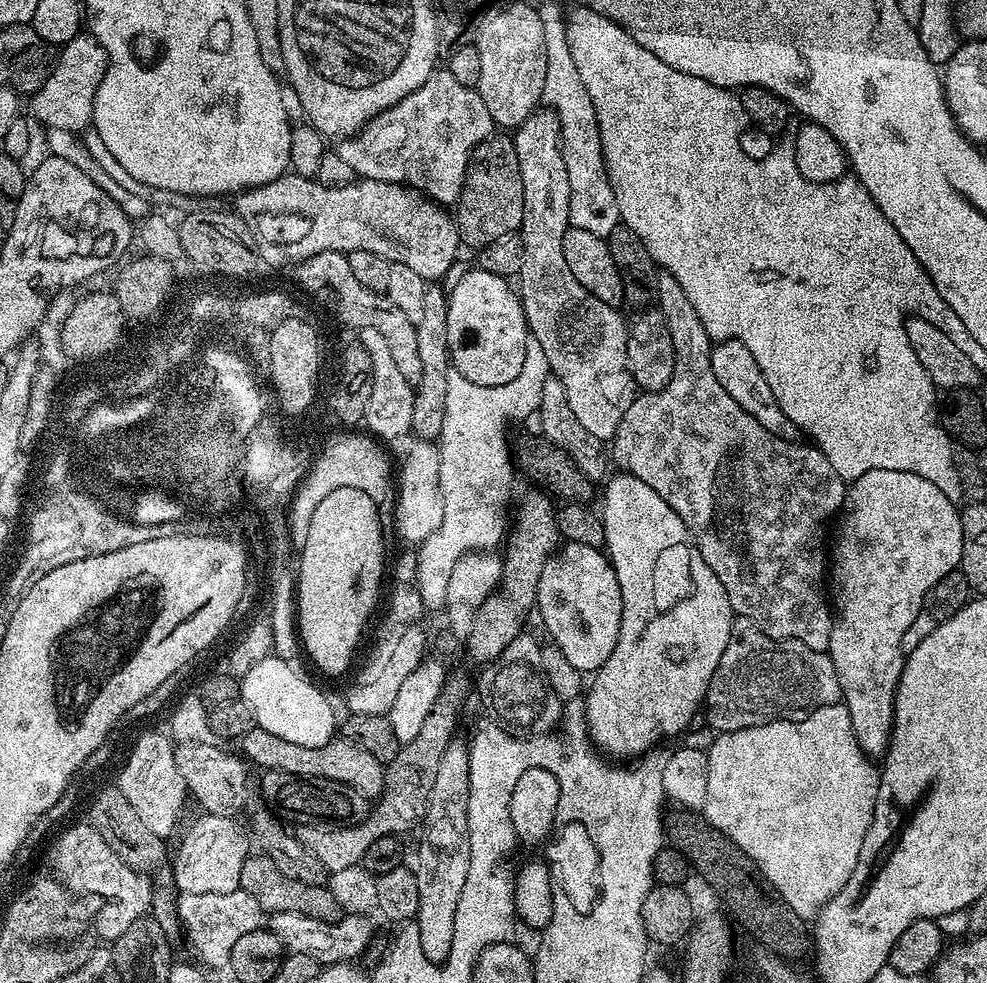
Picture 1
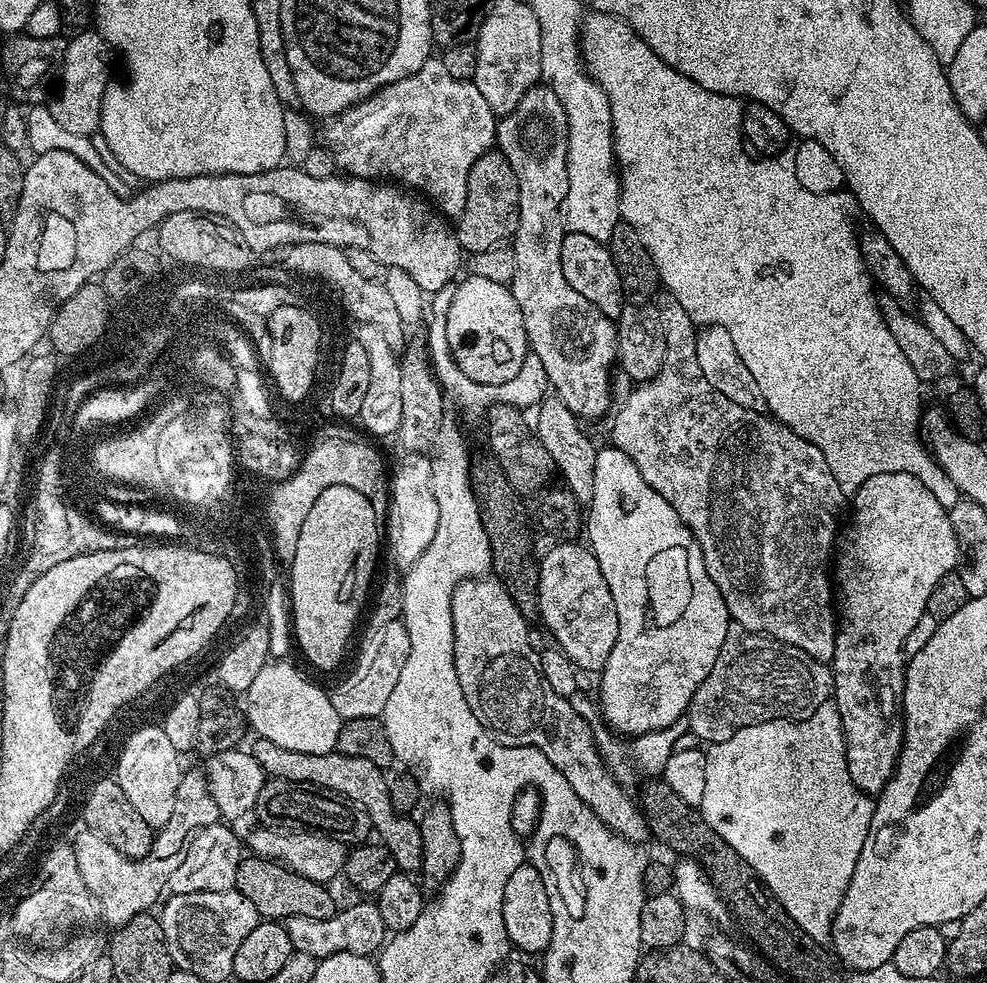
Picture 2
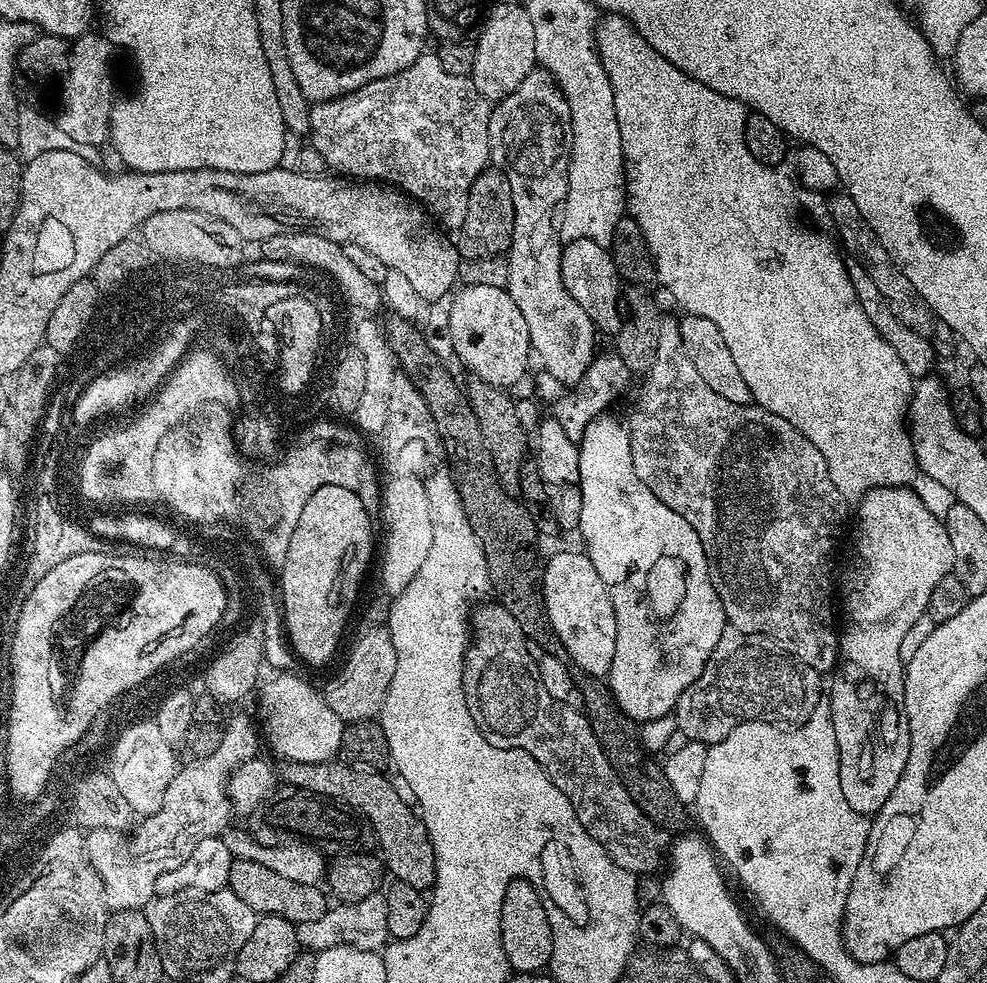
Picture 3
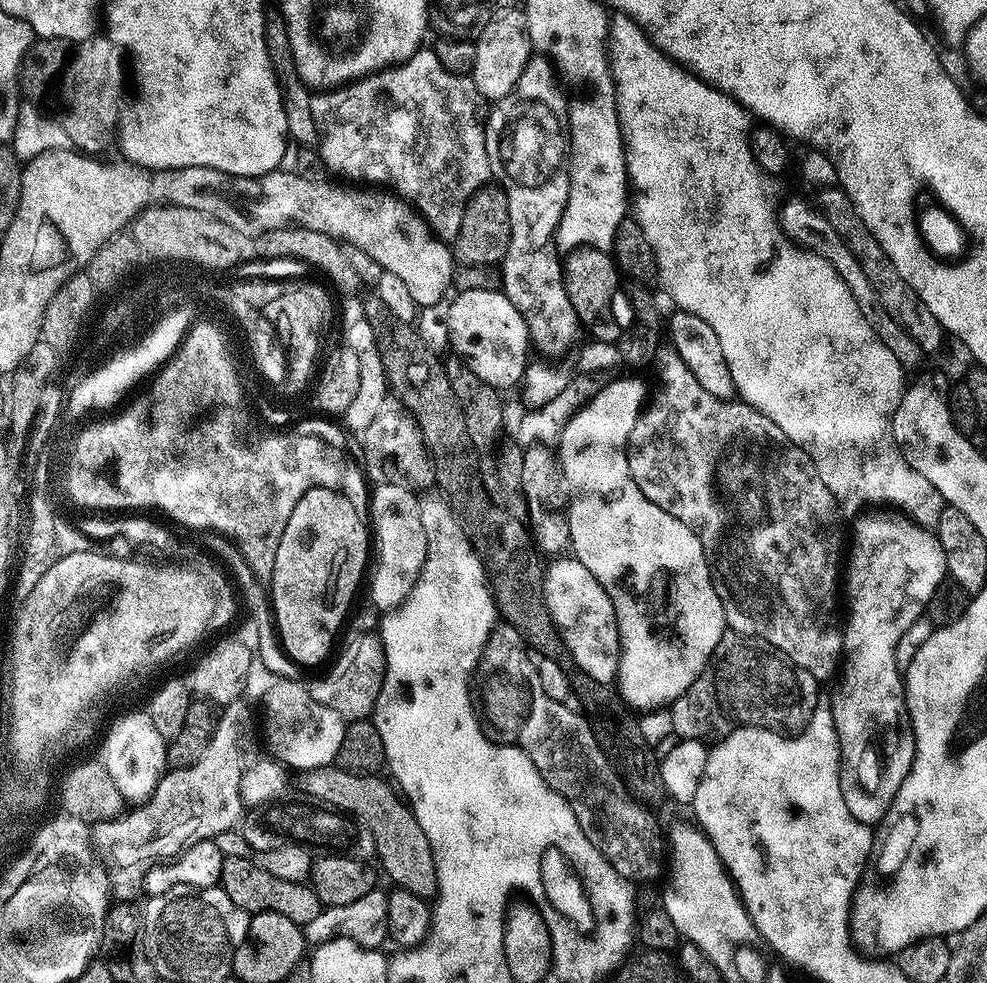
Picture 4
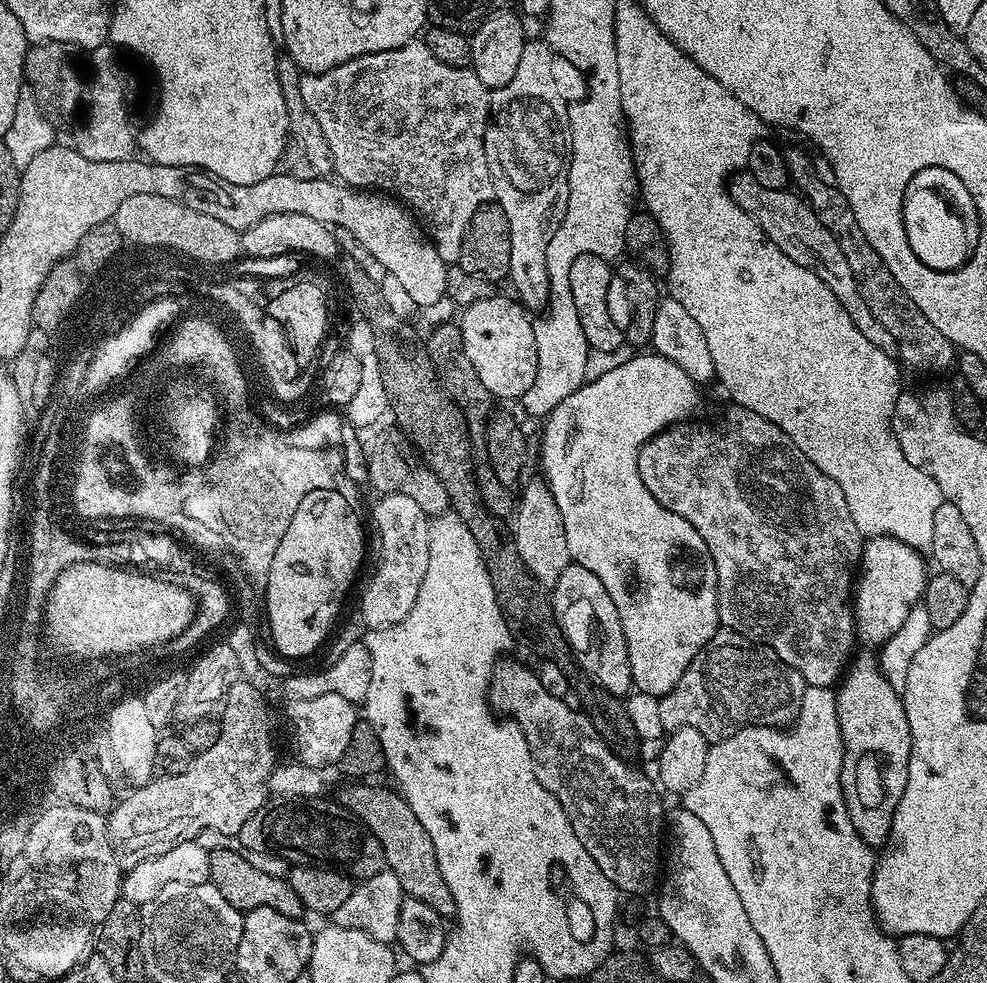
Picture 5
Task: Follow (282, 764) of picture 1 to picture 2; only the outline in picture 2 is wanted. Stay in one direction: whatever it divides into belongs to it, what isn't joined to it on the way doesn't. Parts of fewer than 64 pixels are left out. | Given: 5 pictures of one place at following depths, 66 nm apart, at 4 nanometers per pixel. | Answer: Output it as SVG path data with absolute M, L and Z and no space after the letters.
M253 739L250 745L252 757L262 766L265 777L311 786L313 788L325 788L334 790L337 797L351 800L366 814L370 814L370 822L378 833L379 843L387 846L390 854L394 854L396 867L399 871L416 874L424 867L424 843L420 833L420 825L415 819L400 820L398 805L392 798L392 788L386 777L385 769L374 766L374 762L366 762L366 758L354 758L343 756L341 752L327 752L326 754L298 754L298 750L286 750L282 746L274 746L274 742Z

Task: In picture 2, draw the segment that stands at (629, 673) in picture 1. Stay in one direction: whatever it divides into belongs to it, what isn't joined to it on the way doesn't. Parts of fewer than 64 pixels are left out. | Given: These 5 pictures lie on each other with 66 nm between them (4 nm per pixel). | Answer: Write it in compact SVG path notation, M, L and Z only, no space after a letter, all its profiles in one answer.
M614 446L607 447L601 447L597 451L594 462L592 502L586 508L586 536L588 534L586 544L592 549L594 558L598 558L598 566L602 566L602 578L606 578L606 586L610 586L610 598L614 598L614 610L618 610L618 638L614 642L614 650L610 650L610 658L606 658L606 666L598 676L600 679L598 708L602 713L602 720L604 716L605 722L614 731L625 732L626 737L633 738L650 731L662 730L664 727L678 722L687 713L688 703L694 690L698 690L702 678L706 678L706 674L710 674L710 666L714 666L714 662L718 659L718 650L722 650L722 642L726 642L730 617L718 586L714 586L714 582L706 570L706 562L698 542L692 536L690 529L682 522L682 518L678 518L674 506L670 506L670 502L666 502L662 498L662 494L655 492L646 482L646 478L642 478L642 474L638 474L638 466L634 466L634 462L626 453Z

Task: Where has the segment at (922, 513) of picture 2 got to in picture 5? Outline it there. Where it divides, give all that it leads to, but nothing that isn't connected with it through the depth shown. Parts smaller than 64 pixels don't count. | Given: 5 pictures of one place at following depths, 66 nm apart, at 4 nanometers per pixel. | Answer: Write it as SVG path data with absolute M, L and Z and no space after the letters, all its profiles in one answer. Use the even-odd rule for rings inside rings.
M874 536L864 540L864 552L858 565L860 573L854 584L856 635L861 645L881 649L906 620L910 610L921 603L930 569L920 556L923 555L917 549L906 546L906 542L893 536ZM873 653L858 656L847 665L835 689L838 726L844 743L840 785L854 830L858 830L862 842L880 850L887 845L894 810L898 810L898 802L906 790L912 739L903 695L887 681Z

